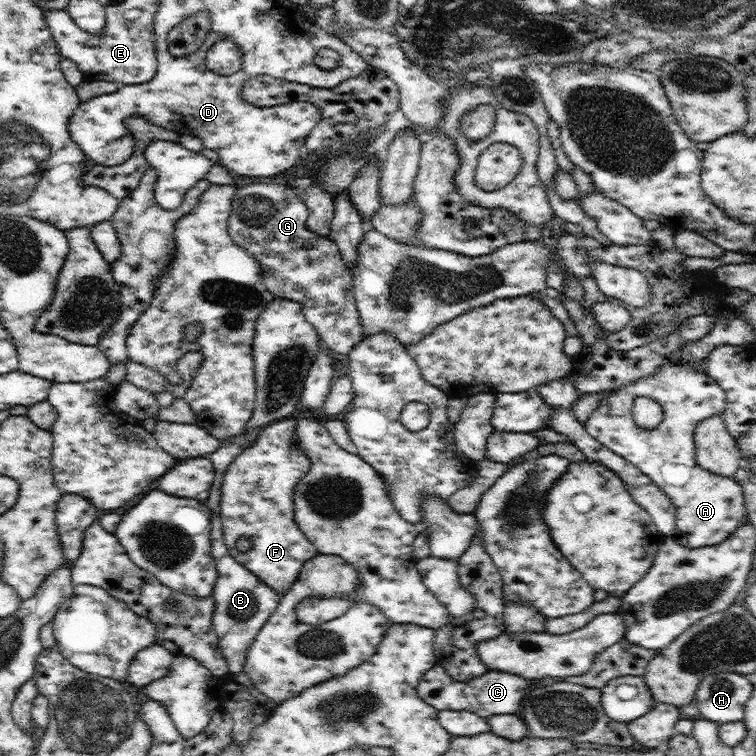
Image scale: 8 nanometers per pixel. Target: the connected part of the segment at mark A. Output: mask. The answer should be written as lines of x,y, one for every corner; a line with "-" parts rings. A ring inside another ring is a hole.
679,363
664,366
658,372
654,372
652,376
638,378
636,382
606,393
598,408
590,414
584,423
586,431
598,443
634,464
670,498
677,509
676,530
672,538
688,548
720,544
723,540
730,538
740,526
744,526
748,522
742,486
733,478
719,476
701,468
696,461
695,441
693,440
696,425
706,418
721,415
725,408
726,393
710,375
694,369
690,364
-
639,396
651,398
663,408
664,419
656,428
645,429
636,424
632,407
634,400

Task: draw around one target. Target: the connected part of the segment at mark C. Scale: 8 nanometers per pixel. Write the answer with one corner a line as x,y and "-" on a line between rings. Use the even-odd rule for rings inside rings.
436,664
434,668
422,675
417,691
424,702
439,712
442,710
467,711
488,719
494,714
516,714
522,706
522,698
531,683
523,676
500,672
500,670
486,671
483,675
472,680
454,680
443,666

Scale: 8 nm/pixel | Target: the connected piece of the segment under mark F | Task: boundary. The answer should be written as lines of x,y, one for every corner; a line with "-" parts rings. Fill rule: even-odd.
287,417
273,422
270,426
260,429
257,441
243,452
228,466
220,485
221,498
219,515
222,520
224,540
234,560
238,561
248,571
256,574
268,587
274,589
278,596
284,596
292,588
306,560
319,554
316,546
300,530
295,521
294,490
296,484
312,467
310,460
301,450
297,440
296,418
-
244,537
248,539
252,548
248,552
240,552
236,548
236,540

